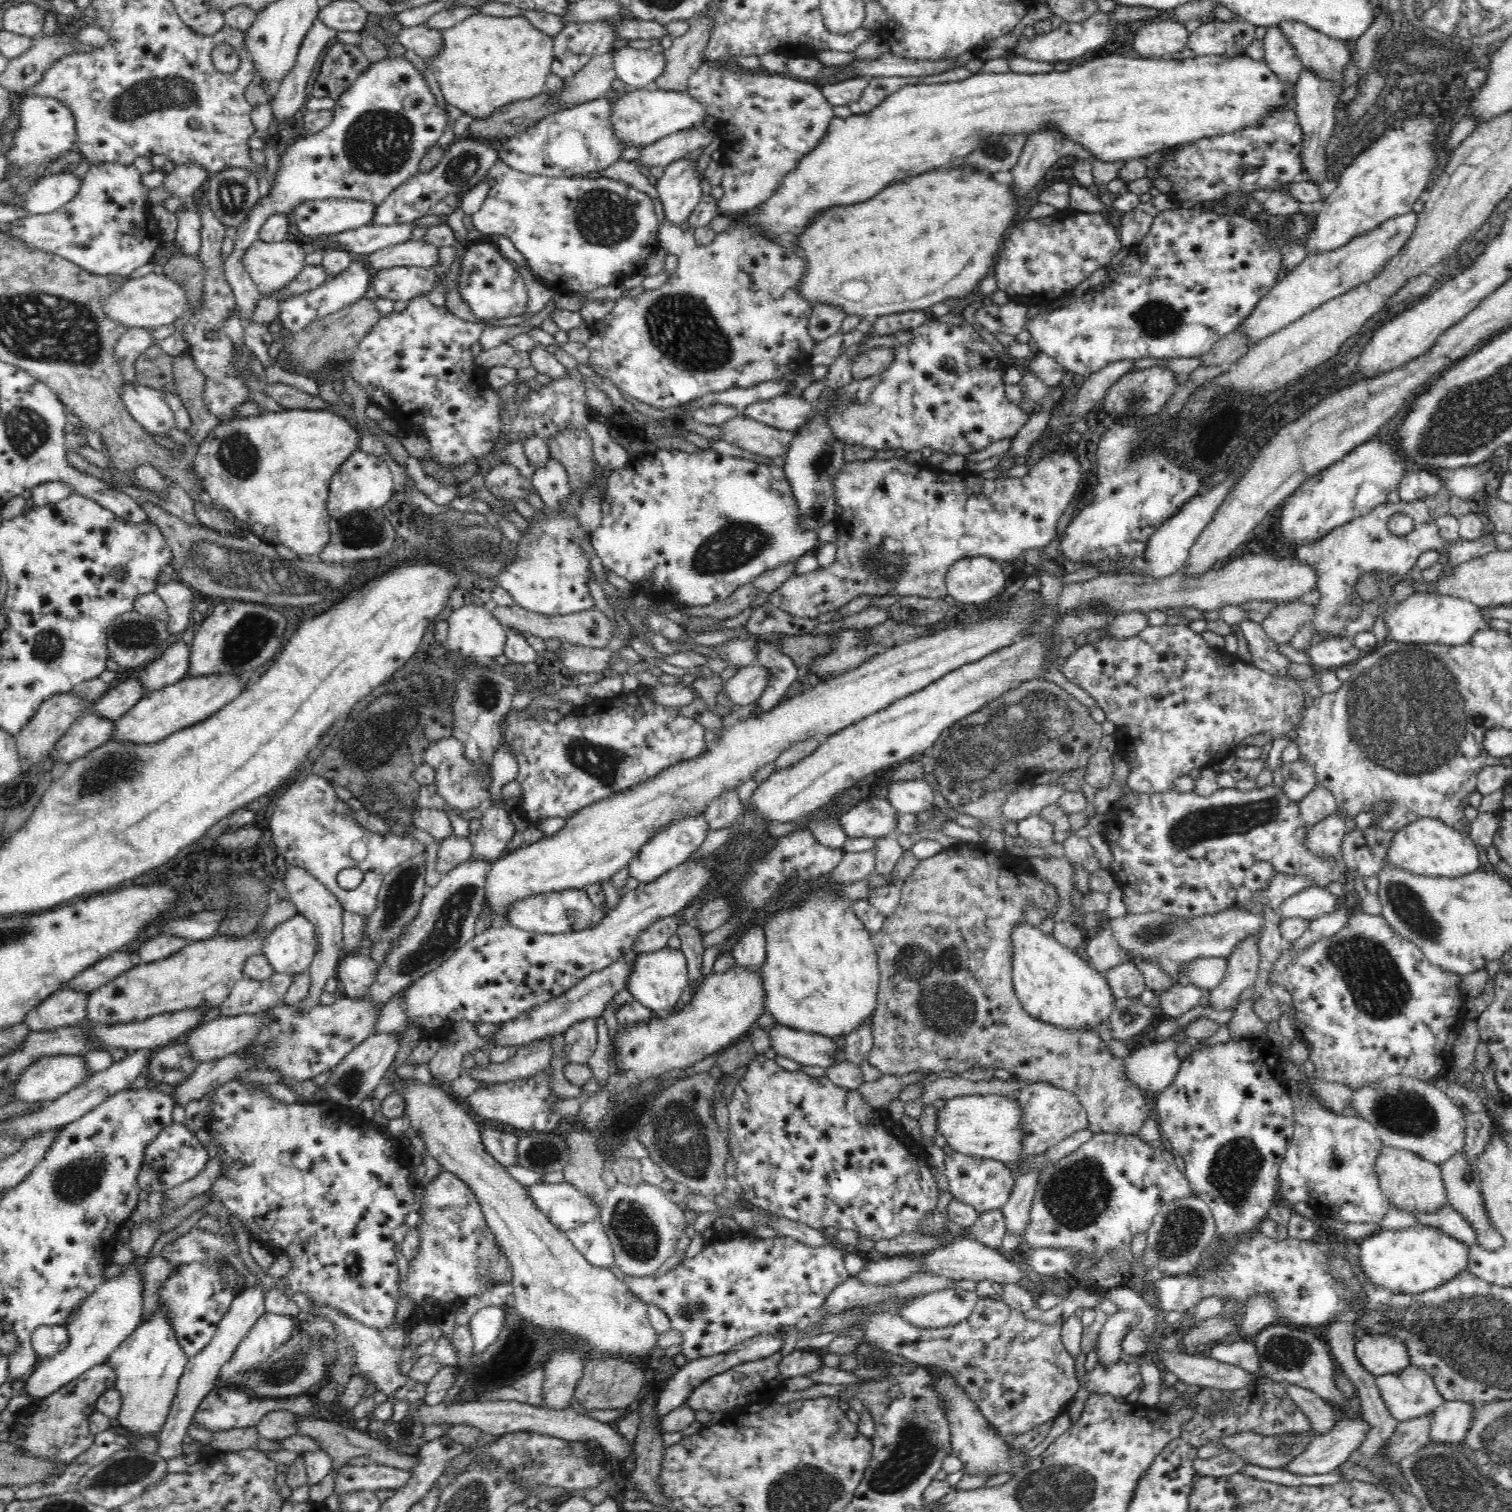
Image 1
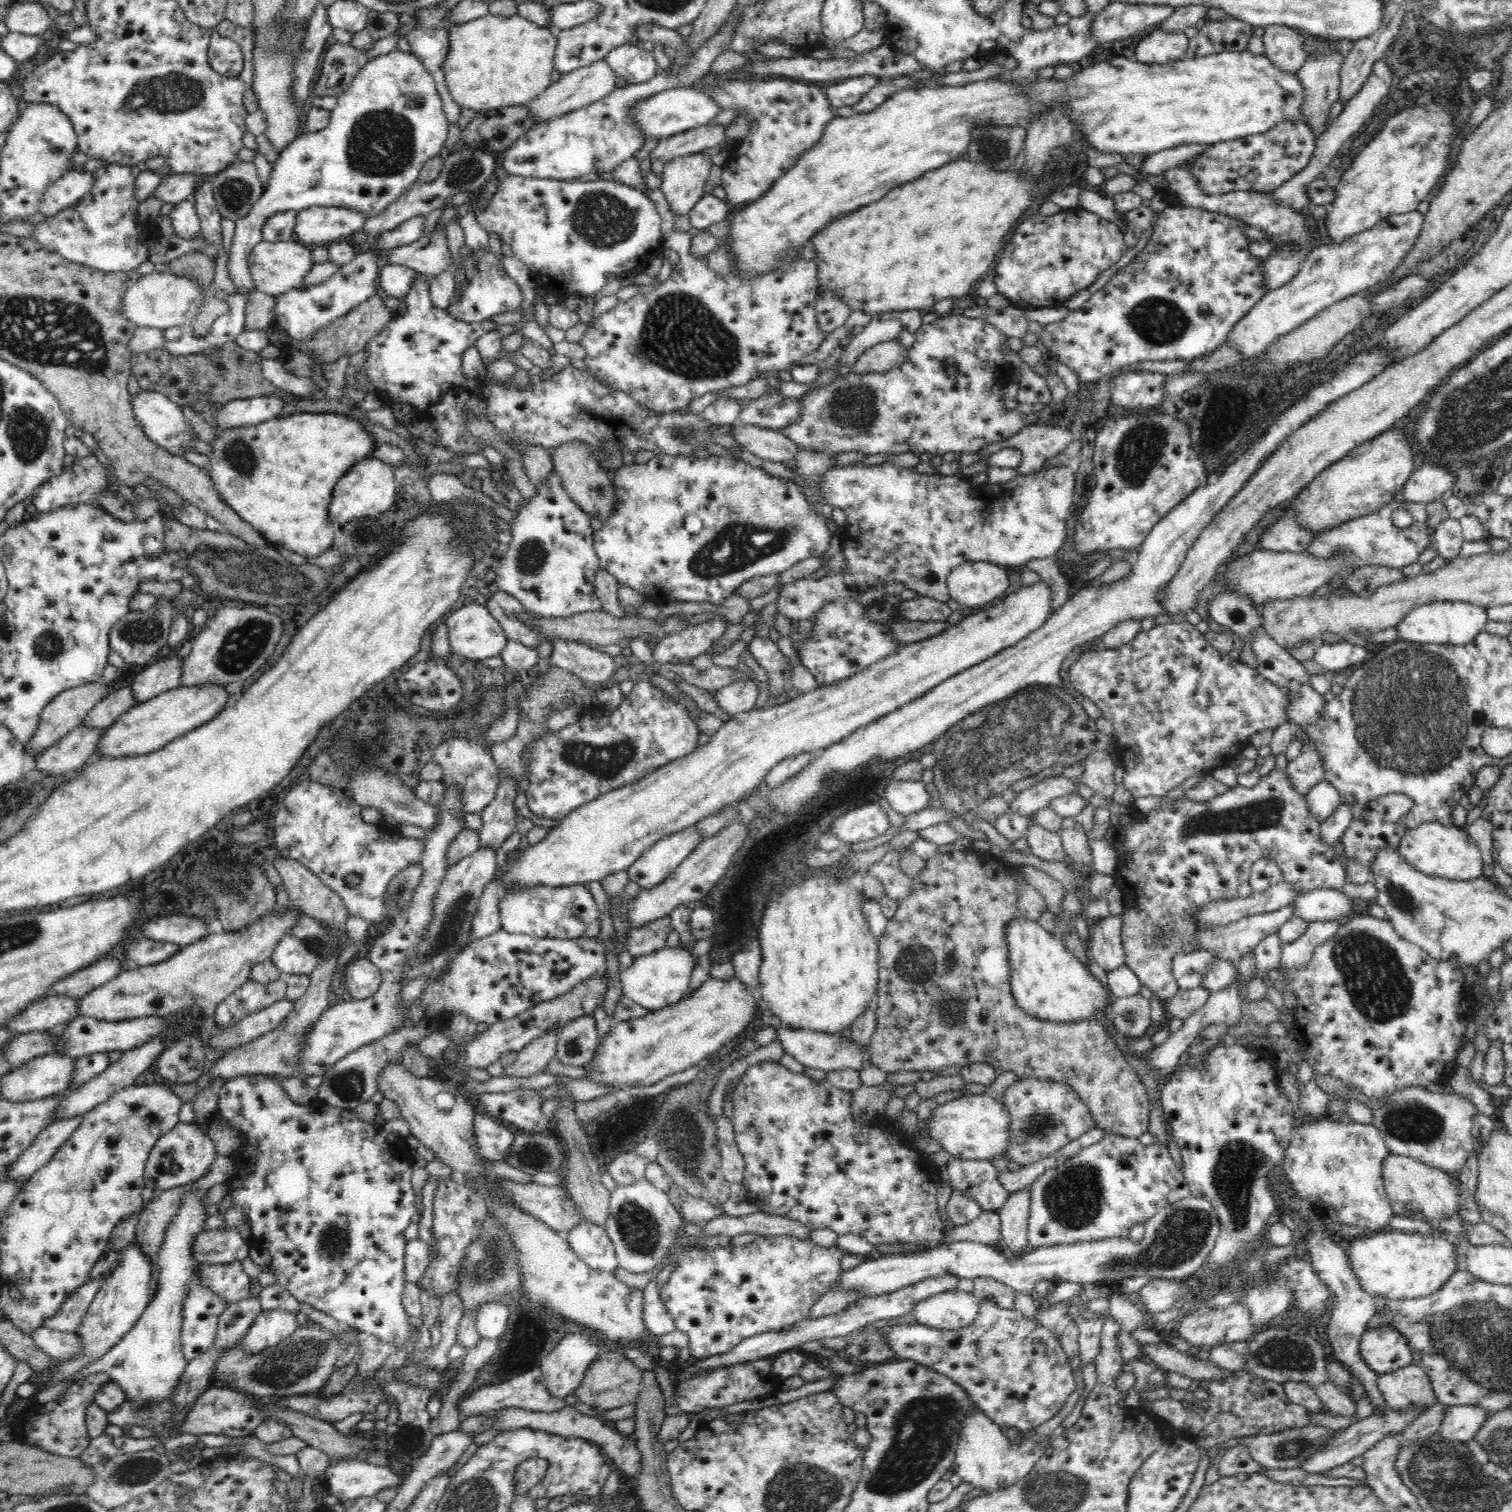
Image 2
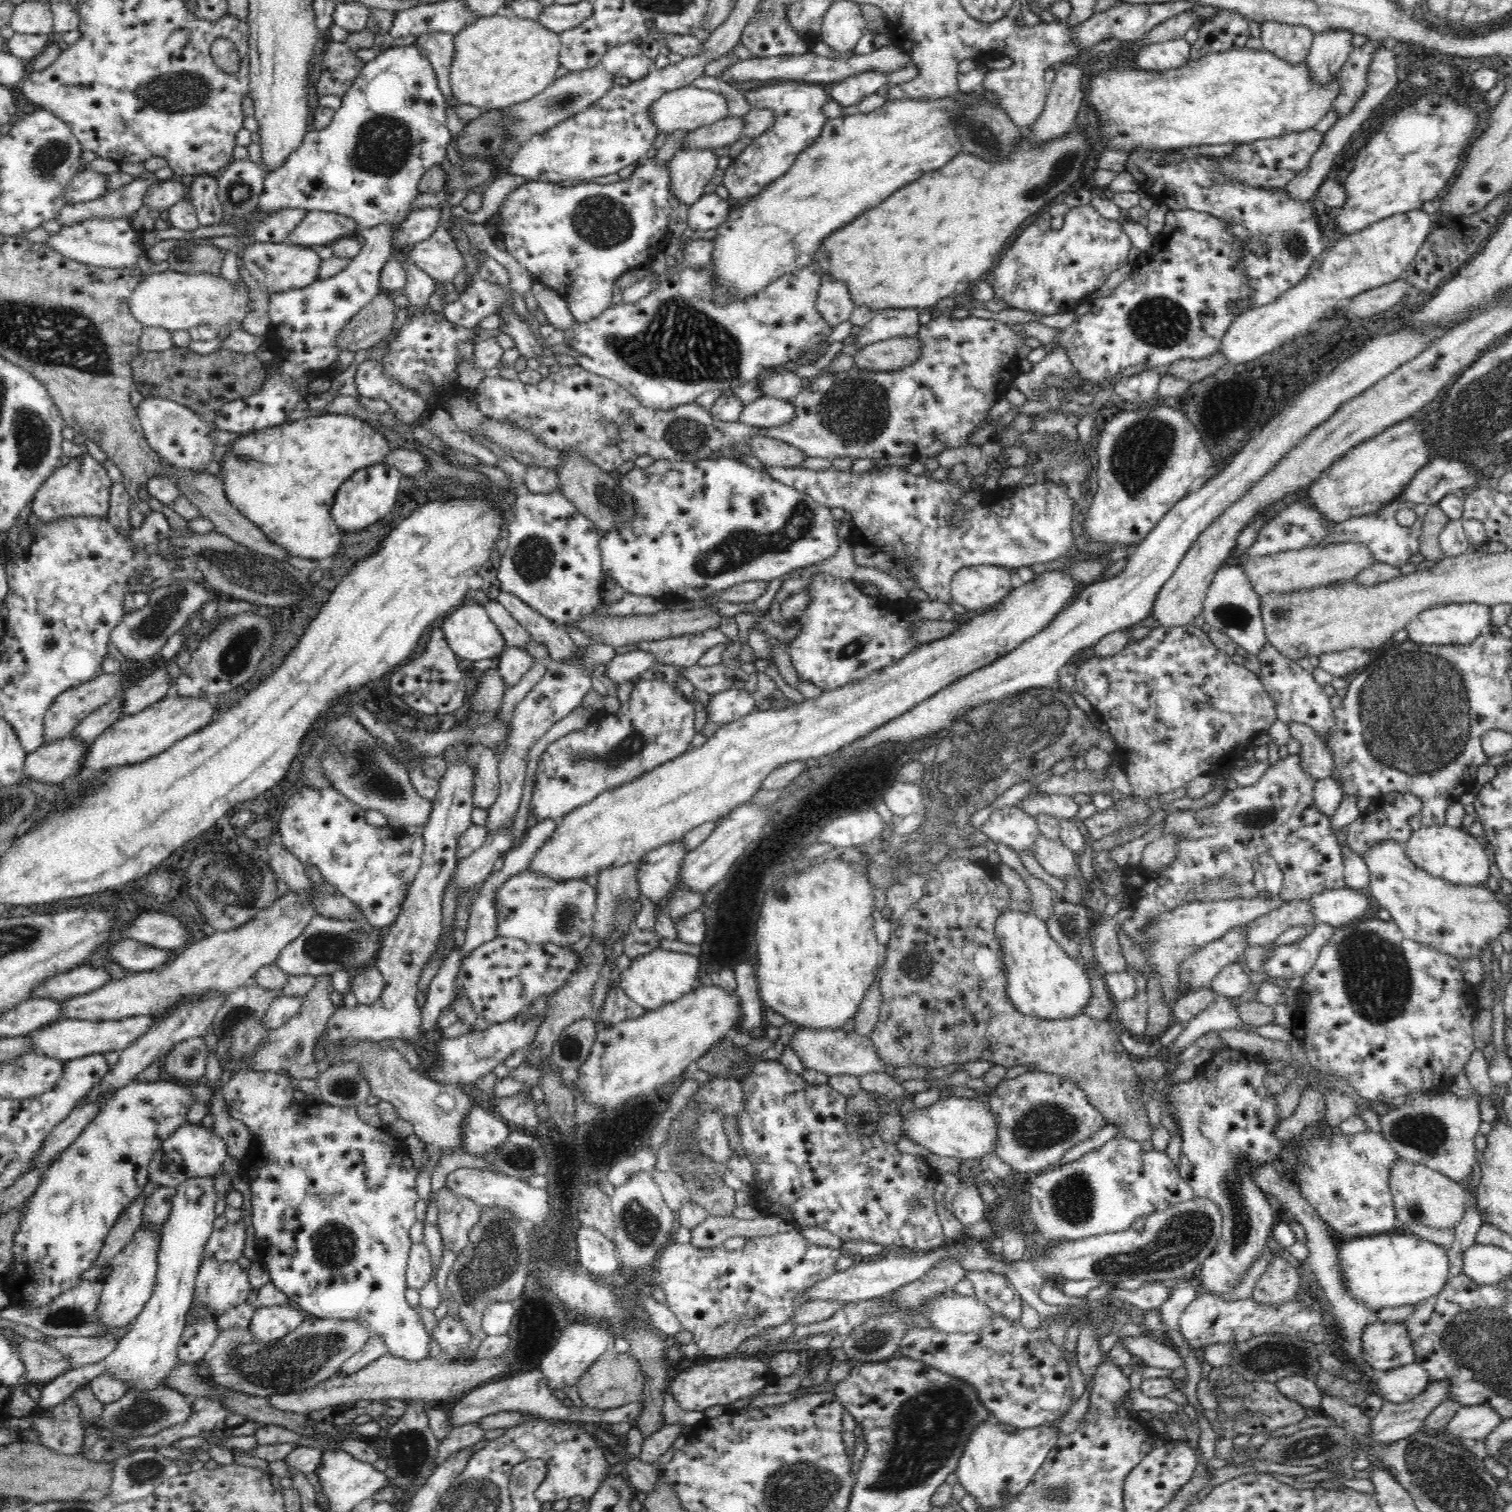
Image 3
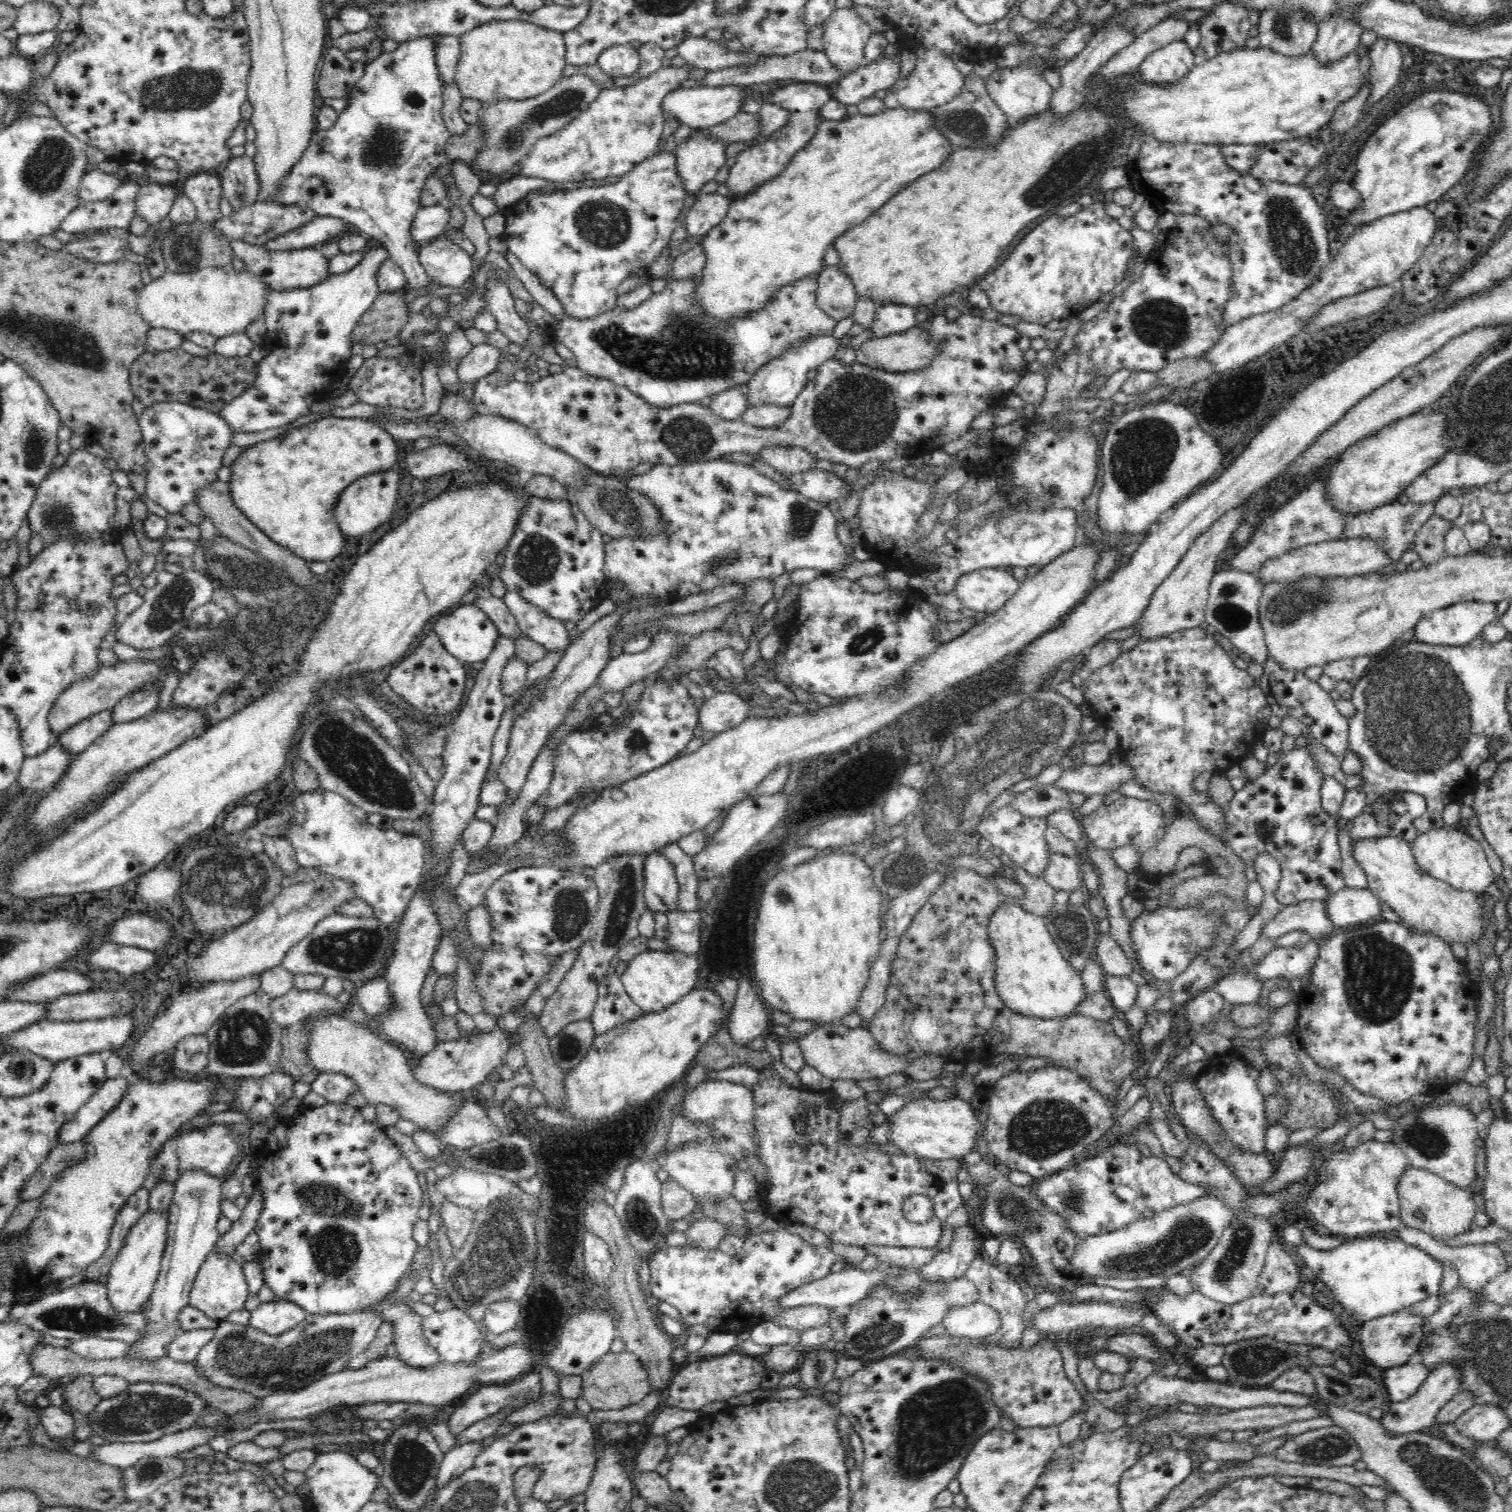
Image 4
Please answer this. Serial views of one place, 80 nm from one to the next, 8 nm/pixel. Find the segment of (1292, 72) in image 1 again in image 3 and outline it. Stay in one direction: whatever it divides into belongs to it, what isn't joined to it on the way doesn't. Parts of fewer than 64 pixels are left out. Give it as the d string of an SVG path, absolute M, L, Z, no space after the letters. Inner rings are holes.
M1264 21L1261 24L1261 39L1263 49L1272 51L1275 56L1285 60L1288 64L1300 64L1307 60L1313 44L1314 32L1304 25L1293 25L1274 21Z

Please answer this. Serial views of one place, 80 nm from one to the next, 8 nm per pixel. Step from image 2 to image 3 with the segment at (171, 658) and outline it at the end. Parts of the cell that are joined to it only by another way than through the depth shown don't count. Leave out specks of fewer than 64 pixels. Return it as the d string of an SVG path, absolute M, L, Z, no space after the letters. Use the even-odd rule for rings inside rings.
M154 667L152 673L142 677L123 691L121 717L146 710L150 705L162 700L168 688L175 682L170 680L166 667Z

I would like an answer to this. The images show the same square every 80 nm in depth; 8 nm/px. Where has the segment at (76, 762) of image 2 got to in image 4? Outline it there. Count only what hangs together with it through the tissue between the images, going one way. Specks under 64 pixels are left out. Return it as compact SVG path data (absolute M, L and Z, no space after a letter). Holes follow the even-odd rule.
M51 745L40 756L25 758L15 786L28 795L47 792L61 779L74 755L61 746Z

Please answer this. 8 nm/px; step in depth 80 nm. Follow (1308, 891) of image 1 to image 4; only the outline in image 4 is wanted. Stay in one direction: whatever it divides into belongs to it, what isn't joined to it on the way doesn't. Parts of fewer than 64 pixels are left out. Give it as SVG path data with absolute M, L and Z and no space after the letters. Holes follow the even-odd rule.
M1345 887L1332 896L1326 896L1324 901L1326 901L1328 917L1337 931L1342 926L1354 926L1360 922L1369 924L1381 919L1382 902L1368 888Z

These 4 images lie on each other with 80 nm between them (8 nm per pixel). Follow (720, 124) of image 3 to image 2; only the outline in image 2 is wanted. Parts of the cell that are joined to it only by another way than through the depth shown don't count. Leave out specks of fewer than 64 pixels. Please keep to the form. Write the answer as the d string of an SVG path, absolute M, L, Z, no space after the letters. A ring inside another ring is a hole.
M705 124L674 134L670 138L660 141L657 147L650 152L651 161L663 160L666 164L674 160L674 157L701 153L706 148L718 146L726 140L726 128L728 125Z

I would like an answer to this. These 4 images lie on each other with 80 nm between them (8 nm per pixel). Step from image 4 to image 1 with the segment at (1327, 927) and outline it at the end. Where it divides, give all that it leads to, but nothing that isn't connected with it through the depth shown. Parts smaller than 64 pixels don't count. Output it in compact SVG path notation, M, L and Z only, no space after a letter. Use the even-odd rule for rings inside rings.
M1225 909L1204 916L1194 916L1190 920L1161 912L1127 913L1122 917L1110 919L1110 925L1120 949L1124 951L1125 960L1148 957L1156 961L1162 967L1162 971L1176 982L1181 964L1190 963L1198 957L1228 958L1240 942L1258 934L1260 928L1266 926L1266 920L1264 913L1252 914L1246 910Z

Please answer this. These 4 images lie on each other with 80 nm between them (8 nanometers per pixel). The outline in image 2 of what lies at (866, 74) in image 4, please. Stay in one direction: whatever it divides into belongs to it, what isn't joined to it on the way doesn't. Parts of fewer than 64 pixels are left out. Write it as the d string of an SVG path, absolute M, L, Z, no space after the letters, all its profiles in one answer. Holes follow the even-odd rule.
M868 75L851 77L840 83L835 82L824 90L832 108L853 107L867 93L870 93L870 90L873 90L878 80L876 76Z

